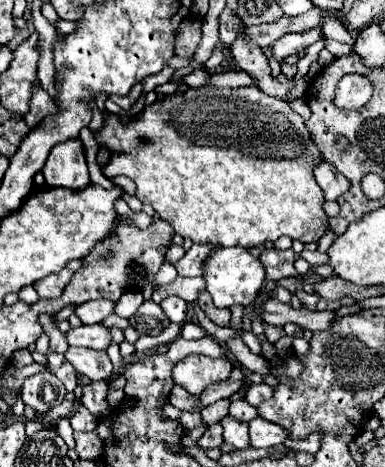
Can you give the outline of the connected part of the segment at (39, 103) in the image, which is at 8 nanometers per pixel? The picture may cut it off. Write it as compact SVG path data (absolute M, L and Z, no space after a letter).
M36 84L36 90L34 90L34 96L30 100L30 112L24 116L24 122L30 126L30 128L36 128L44 122L44 118L48 116L54 116L58 112L56 104L52 102L52 98L40 88L40 84Z

